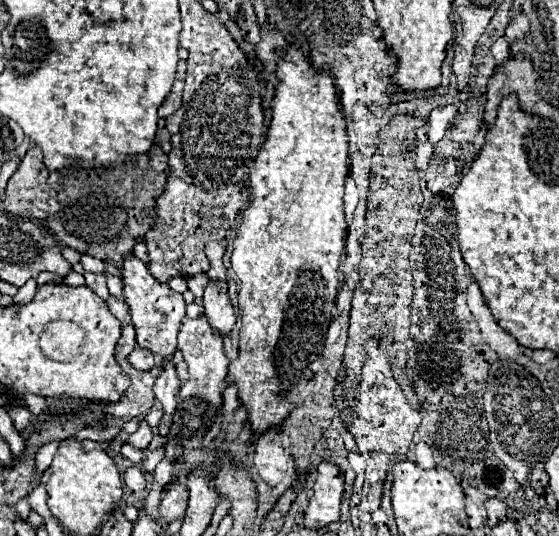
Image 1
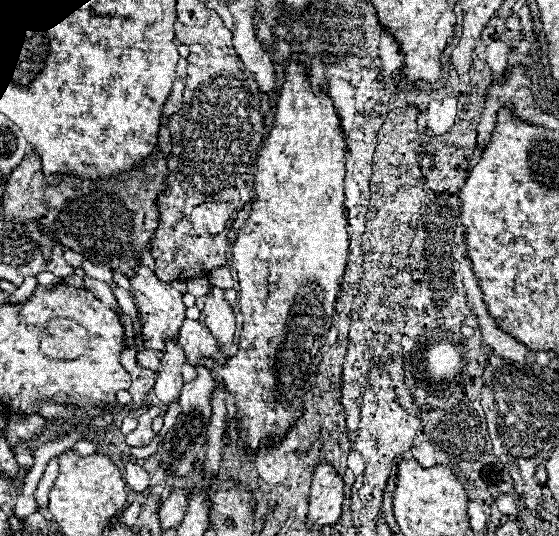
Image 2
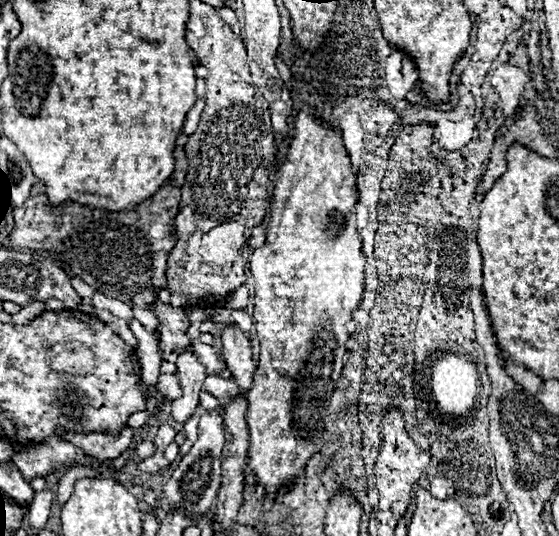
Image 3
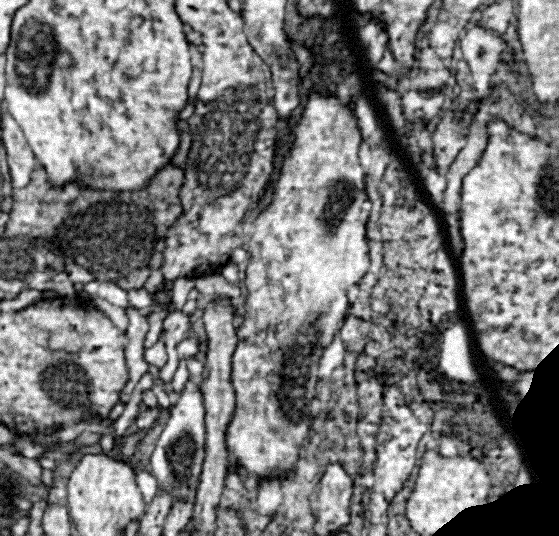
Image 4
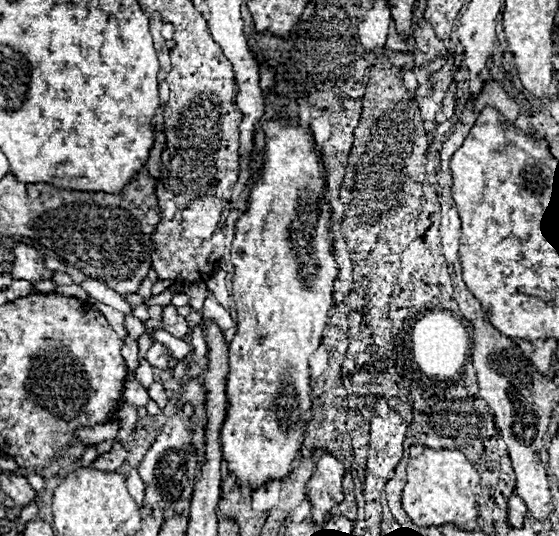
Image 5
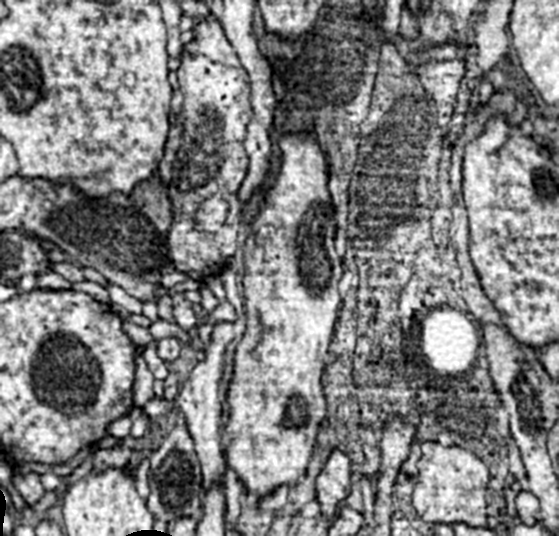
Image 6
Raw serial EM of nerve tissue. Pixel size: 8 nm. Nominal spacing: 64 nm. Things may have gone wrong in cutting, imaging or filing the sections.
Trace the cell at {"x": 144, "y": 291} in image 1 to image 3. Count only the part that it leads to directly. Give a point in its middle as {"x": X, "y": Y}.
{"x": 174, "y": 324}

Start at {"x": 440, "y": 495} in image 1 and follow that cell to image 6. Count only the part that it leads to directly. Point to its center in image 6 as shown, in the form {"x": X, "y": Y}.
{"x": 452, "y": 483}

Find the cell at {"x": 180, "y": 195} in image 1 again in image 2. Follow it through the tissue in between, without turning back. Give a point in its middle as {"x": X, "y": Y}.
{"x": 215, "y": 135}

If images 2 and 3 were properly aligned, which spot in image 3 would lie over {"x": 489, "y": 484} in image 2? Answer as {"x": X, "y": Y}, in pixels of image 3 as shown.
{"x": 495, "y": 522}

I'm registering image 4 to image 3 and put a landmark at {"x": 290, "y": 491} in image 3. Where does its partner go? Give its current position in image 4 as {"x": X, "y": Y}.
{"x": 274, "y": 464}

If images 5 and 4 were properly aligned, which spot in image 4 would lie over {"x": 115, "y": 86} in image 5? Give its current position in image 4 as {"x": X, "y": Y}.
{"x": 145, "y": 83}

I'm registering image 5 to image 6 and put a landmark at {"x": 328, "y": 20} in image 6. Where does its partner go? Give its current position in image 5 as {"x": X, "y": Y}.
{"x": 318, "y": 23}

